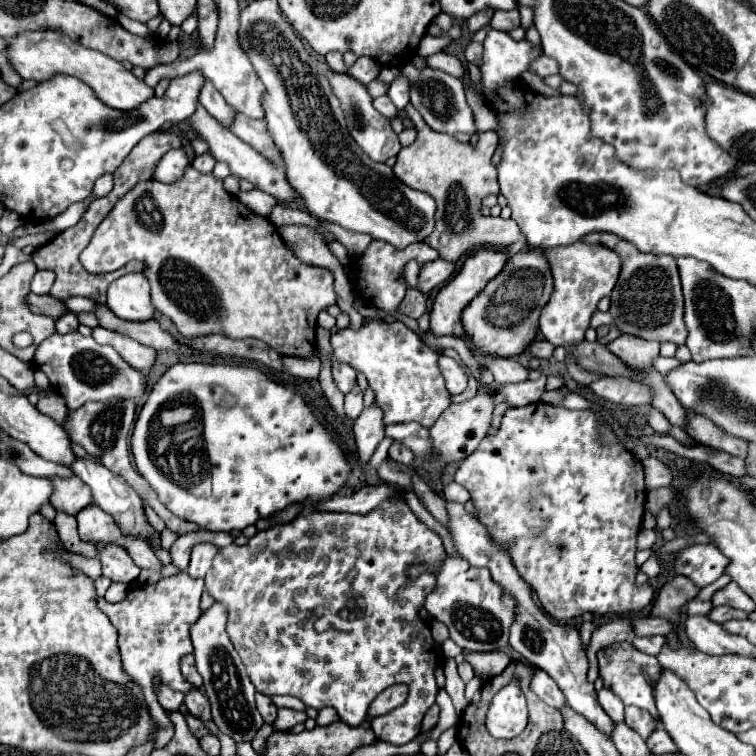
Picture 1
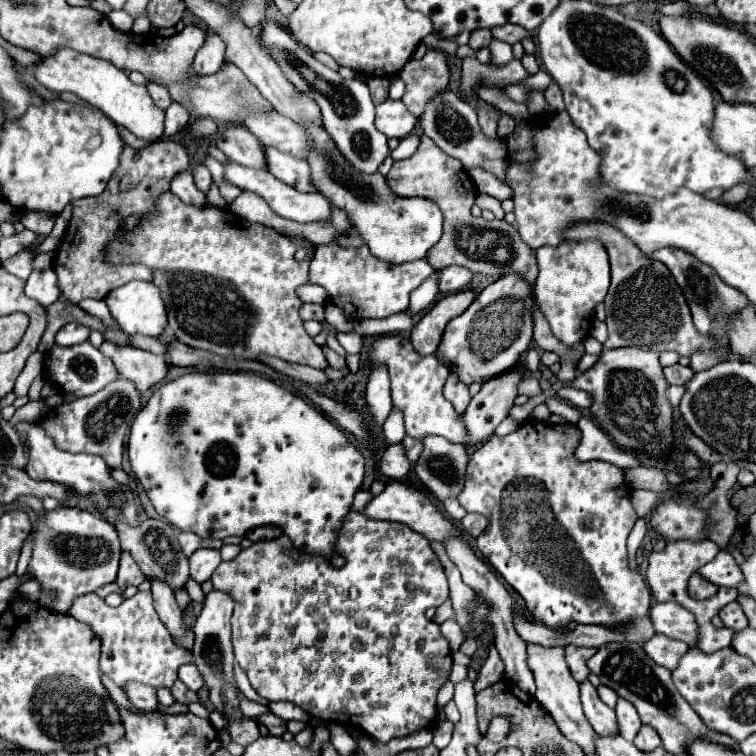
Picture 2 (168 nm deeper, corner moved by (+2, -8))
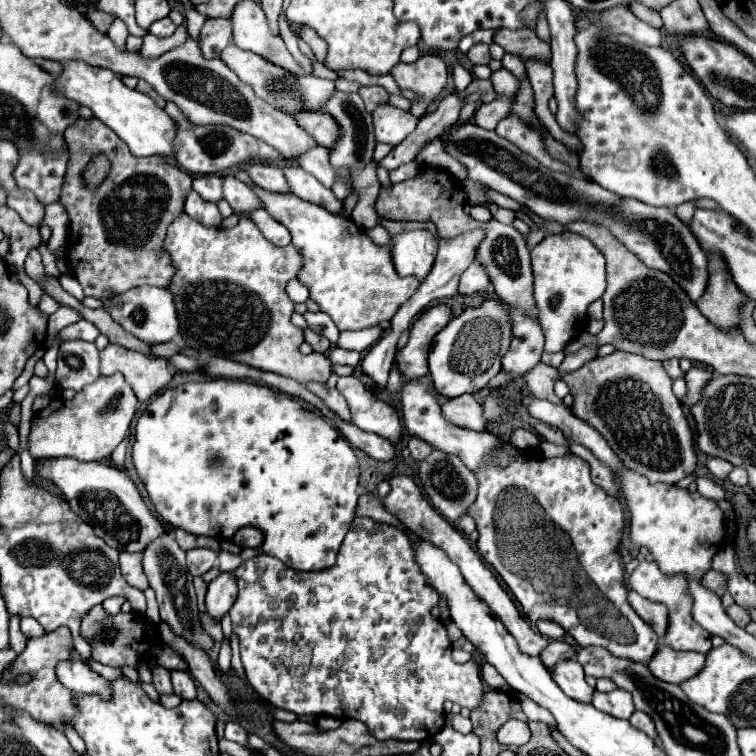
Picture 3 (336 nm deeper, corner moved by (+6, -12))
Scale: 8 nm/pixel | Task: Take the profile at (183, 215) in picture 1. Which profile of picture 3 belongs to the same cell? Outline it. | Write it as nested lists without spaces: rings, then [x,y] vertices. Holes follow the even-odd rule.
[[[186,212],[174,218],[168,226],[164,238],[164,250],[170,254],[170,260],[176,268],[174,278],[168,284],[168,290],[174,296],[174,304],[180,320],[180,336],[184,338],[190,350],[196,350],[206,356],[218,356],[234,362],[242,362],[266,372],[274,372],[286,378],[294,378],[296,382],[326,382],[332,374],[332,364],[328,358],[312,352],[304,356],[300,352],[300,344],[304,342],[304,332],[290,322],[294,312],[294,302],[288,300],[286,284],[296,278],[302,270],[302,252],[288,244],[284,248],[268,242],[262,232],[256,228],[252,220],[240,218],[234,228],[206,228],[190,218]]]

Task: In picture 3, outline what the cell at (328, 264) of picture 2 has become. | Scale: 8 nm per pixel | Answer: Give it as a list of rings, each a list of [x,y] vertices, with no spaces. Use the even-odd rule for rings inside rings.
[[[252,186],[252,190],[262,200],[264,210],[290,230],[294,246],[298,246],[304,256],[298,280],[306,284],[310,298],[334,320],[338,330],[362,330],[390,320],[418,288],[420,280],[416,276],[400,278],[394,274],[388,246],[376,246],[352,220],[332,214],[318,204],[298,200],[298,196],[290,192],[266,192],[260,186]]]

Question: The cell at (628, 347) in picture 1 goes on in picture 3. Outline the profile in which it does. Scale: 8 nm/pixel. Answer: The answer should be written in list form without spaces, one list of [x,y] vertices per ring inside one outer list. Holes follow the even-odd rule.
[[[616,350],[610,356],[592,358],[576,372],[566,374],[564,380],[568,382],[570,394],[574,396],[574,404],[570,408],[574,416],[598,430],[606,438],[614,454],[626,464],[626,468],[640,476],[646,476],[650,482],[664,484],[676,484],[678,480],[694,472],[696,454],[692,446],[692,430],[688,426],[678,398],[672,392],[672,378],[666,376],[662,362],[646,360],[644,356]]]

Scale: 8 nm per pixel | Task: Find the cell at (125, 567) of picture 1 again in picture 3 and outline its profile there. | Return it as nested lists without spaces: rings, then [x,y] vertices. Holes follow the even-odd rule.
[[[120,552],[120,570],[122,576],[126,578],[126,582],[138,590],[146,590],[148,588],[148,580],[142,572],[142,558],[140,554],[134,552]]]

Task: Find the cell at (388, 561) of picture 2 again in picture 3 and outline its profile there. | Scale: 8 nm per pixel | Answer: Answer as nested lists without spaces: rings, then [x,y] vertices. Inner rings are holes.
[[[356,518],[352,522],[350,532],[346,534],[346,538],[340,546],[338,560],[334,564],[334,574],[292,570],[284,562],[280,562],[278,558],[268,556],[258,548],[258,554],[250,560],[244,560],[236,570],[232,570],[232,576],[236,578],[236,584],[238,584],[238,598],[232,606],[232,630],[240,640],[240,656],[242,656],[242,664],[246,670],[246,678],[248,678],[250,686],[254,688],[254,692],[258,696],[262,696],[266,702],[270,702],[272,706],[294,712],[298,716],[330,716],[330,718],[338,718],[338,720],[350,720],[350,718],[362,720],[366,724],[368,732],[380,742],[382,740],[422,742],[422,740],[426,740],[442,730],[442,726],[444,726],[444,710],[442,710],[444,700],[454,700],[460,706],[466,706],[470,710],[474,710],[480,704],[482,694],[484,694],[480,668],[472,660],[468,664],[456,664],[452,660],[452,656],[450,656],[452,648],[450,648],[450,640],[446,636],[446,628],[442,622],[438,622],[430,614],[430,610],[438,604],[440,596],[428,584],[428,578],[422,574],[422,570],[414,558],[414,548],[410,544],[410,538],[404,530],[390,526],[390,524],[380,524],[372,518]]]

